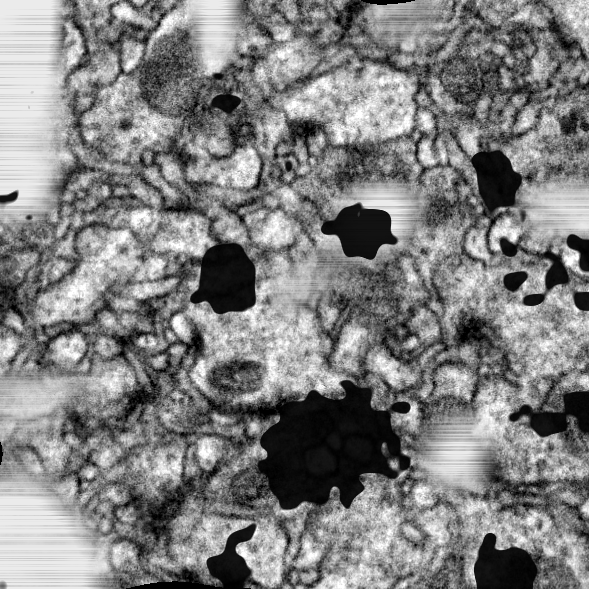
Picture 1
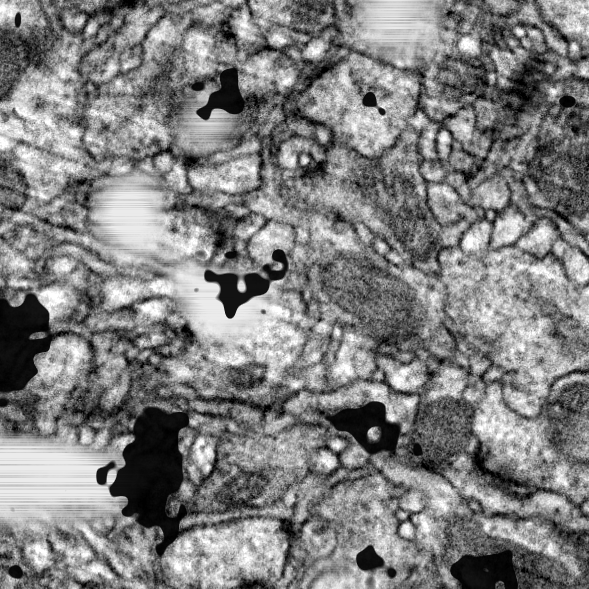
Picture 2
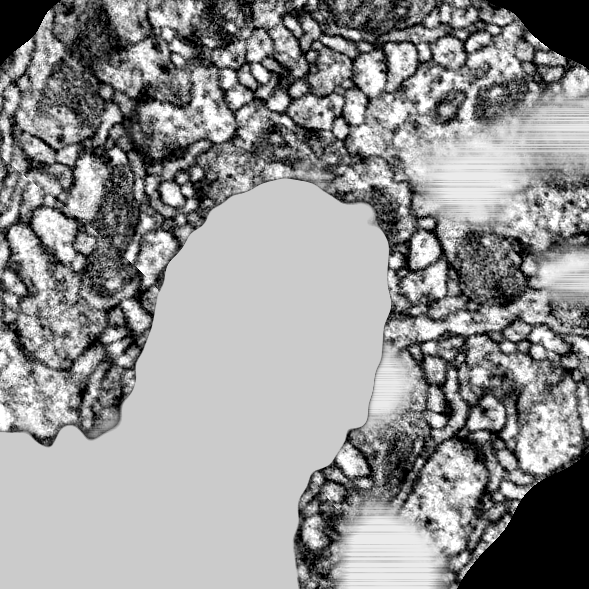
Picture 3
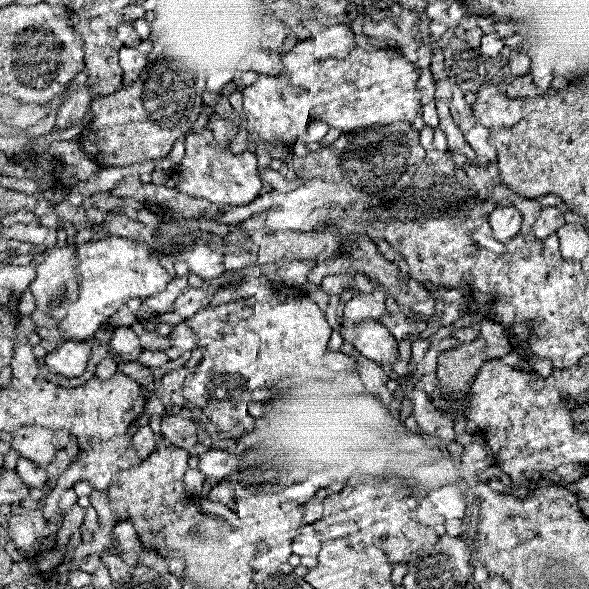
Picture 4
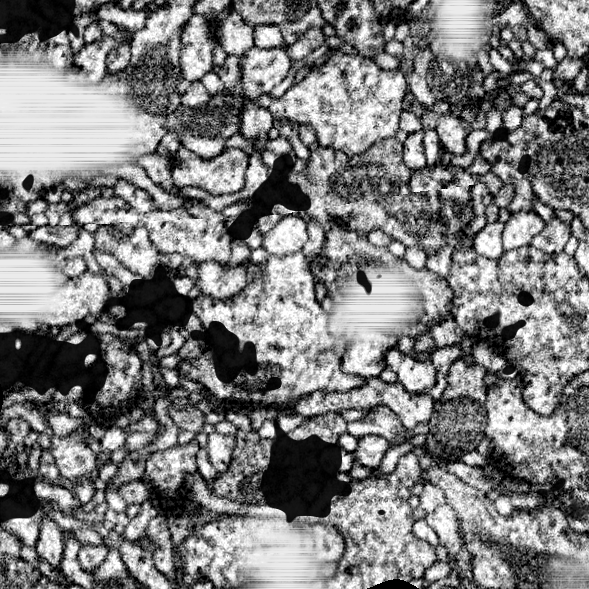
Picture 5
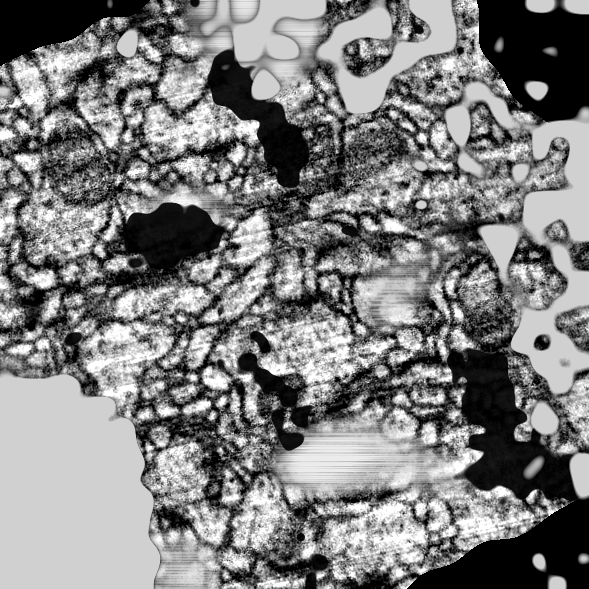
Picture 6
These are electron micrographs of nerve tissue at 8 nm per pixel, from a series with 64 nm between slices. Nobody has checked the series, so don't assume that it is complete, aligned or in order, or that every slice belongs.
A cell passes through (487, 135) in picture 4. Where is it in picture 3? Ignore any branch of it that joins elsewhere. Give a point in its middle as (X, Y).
(259, 45)

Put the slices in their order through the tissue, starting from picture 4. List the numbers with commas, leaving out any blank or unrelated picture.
4, 6, 1, 5, 2, 3

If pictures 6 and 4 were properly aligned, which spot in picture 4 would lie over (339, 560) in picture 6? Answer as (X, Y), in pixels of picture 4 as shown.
(197, 561)

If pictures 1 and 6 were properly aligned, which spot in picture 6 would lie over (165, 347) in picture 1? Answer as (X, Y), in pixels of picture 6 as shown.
(209, 405)

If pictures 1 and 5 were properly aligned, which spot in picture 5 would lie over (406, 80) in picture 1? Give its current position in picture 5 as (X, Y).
(392, 81)

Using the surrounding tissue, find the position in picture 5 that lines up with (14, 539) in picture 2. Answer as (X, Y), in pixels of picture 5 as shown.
(28, 538)

